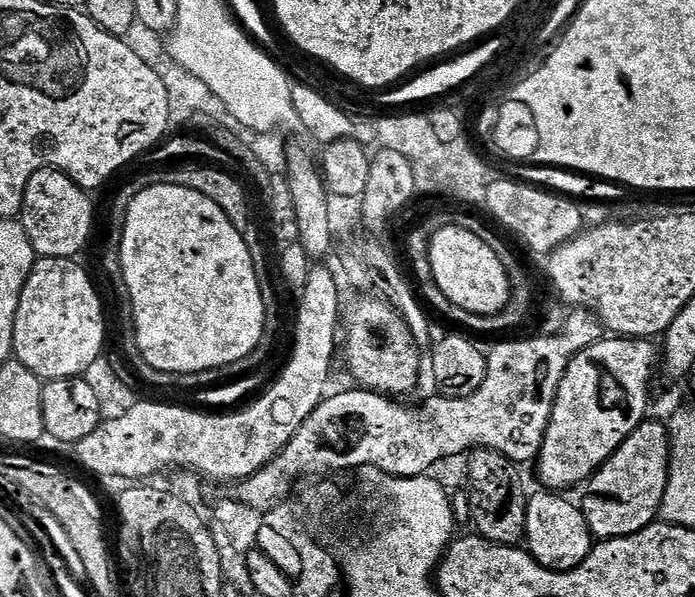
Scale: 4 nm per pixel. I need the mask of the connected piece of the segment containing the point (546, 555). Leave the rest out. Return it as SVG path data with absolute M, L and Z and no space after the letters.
M540 490L537 496L533 495L528 502L526 514L527 551L542 566L546 566L555 572L569 572L571 568L577 568L588 557L594 547L594 537L587 518L584 517L584 509L579 503L571 504L567 495L557 494L552 490Z

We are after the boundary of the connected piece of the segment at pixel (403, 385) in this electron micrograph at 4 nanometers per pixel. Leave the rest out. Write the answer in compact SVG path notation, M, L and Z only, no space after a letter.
M381 302L381 304L364 304L357 310L356 317L348 328L348 368L352 371L353 378L360 383L357 385L361 389L396 396L402 392L414 391L416 383L420 380L420 354L421 349L412 340L403 315L395 306Z

